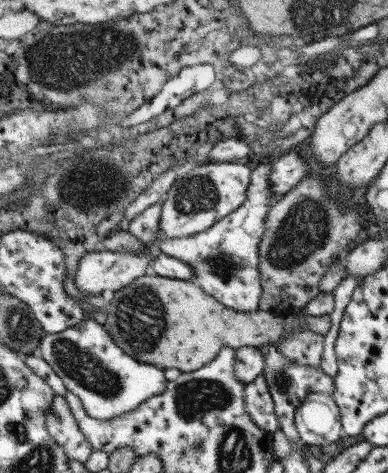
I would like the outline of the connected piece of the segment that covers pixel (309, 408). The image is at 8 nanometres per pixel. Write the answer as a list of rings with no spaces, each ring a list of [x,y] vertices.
[[[323,393],[308,394],[295,409],[294,425],[309,448],[325,446],[342,437],[337,405]]]

